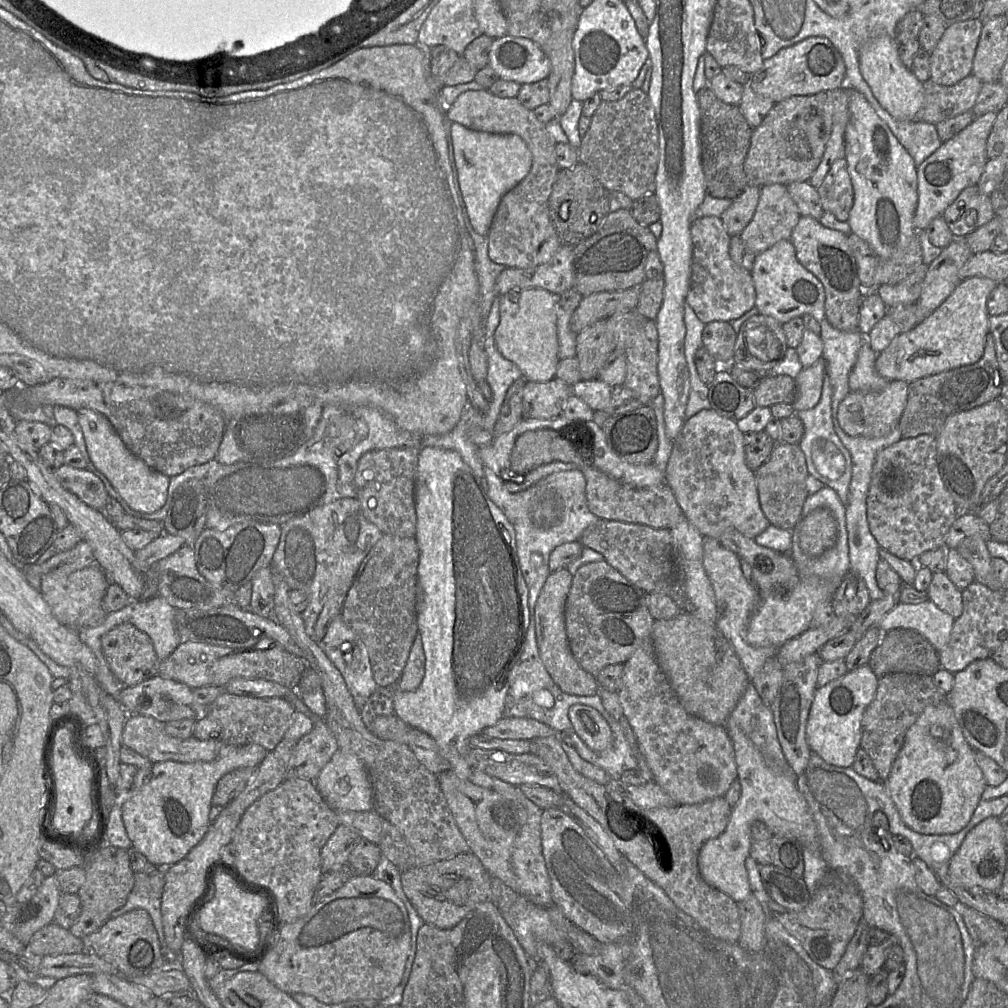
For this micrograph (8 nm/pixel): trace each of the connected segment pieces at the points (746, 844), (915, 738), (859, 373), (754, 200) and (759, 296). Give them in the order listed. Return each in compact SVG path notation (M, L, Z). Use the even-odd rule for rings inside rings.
M748 737L732 739L732 745L741 797L732 809L725 831L701 847L698 869L708 885L725 893L735 902L740 902L751 894L745 862L751 847L751 827L755 822L764 823L773 836L794 838L801 845L802 851L809 849L821 853L821 844L810 808L797 788L797 777L787 777L772 770L763 754Z
M947 701L923 711L908 730L890 776L885 781L903 822L909 828L925 835L946 835L961 831L969 823L987 786L984 775L975 761L974 752Z
M864 336L856 363L849 374L850 391L879 392L887 386L889 381L882 378L875 369L877 355Z
M748 185L721 214L723 225L731 237L740 235L748 225L756 211L759 196L760 187Z
M790 239L780 240L757 254L750 273L756 292L755 307L759 314L771 316L781 324L804 314L812 315L819 323L826 318L824 287L813 273L799 263Z

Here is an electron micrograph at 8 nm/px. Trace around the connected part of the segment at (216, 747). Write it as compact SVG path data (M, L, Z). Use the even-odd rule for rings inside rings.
M129 715L122 733L122 744L146 757L152 763L165 761L211 762L219 756L224 745L223 739L222 741L203 741L194 736L184 740L172 737L166 733L165 723L143 715Z

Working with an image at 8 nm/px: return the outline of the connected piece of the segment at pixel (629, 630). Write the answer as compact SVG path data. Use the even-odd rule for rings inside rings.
M605 560L585 564L574 575L565 604L566 633L573 656L594 677L608 665L624 664L646 639L651 638L654 621L648 610L645 592Z

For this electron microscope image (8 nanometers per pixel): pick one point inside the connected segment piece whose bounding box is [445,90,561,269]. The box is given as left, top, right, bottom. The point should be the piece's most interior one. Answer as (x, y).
(521, 235)

